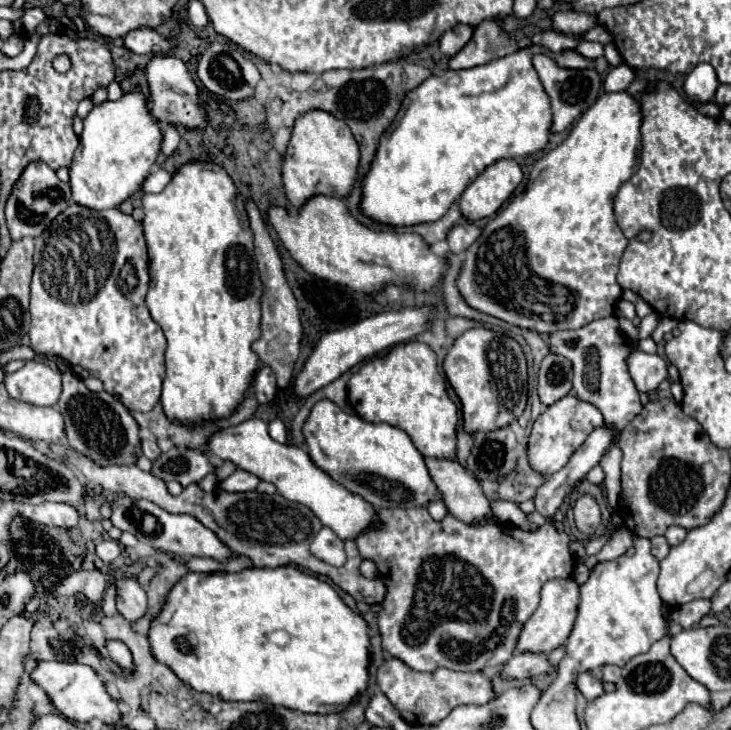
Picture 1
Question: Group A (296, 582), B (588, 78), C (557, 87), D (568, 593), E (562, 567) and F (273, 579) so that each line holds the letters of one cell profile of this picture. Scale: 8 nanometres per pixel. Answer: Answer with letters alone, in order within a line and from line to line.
A F
B C
D
E

